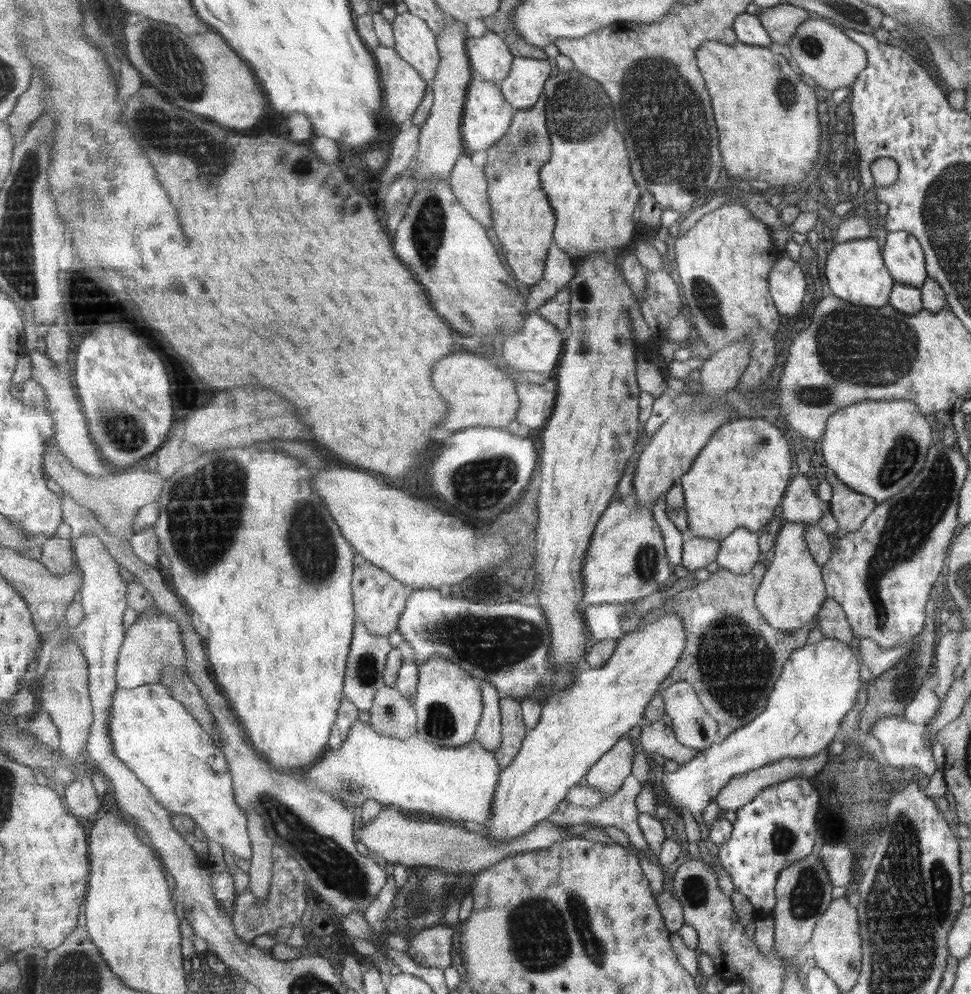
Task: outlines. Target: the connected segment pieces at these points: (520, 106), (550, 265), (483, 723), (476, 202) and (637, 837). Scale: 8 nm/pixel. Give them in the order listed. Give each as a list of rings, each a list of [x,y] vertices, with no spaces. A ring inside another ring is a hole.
[[[515,57],[511,74],[499,87],[504,97],[517,110],[522,111],[538,103],[551,74],[553,66],[547,60]]]
[[[556,242],[551,245],[546,262],[544,278],[530,287],[529,297],[525,300],[525,305],[528,308],[527,312],[537,312],[539,308],[544,304],[547,304],[547,301],[561,292],[562,288],[565,288],[567,284],[570,284],[577,274],[574,259],[574,257],[568,252],[565,252]]]
[[[480,681],[484,699],[484,713],[480,720],[476,739],[491,752],[495,752],[502,743],[502,708],[500,692],[489,681]]]
[[[469,153],[456,162],[456,167],[452,170],[451,185],[460,203],[484,224],[486,230],[493,230],[487,175],[484,167],[473,164]]]
[[[632,774],[624,782],[624,786],[620,791],[617,791],[612,795],[607,795],[599,806],[596,806],[595,808],[585,808],[584,806],[568,803],[565,806],[565,810],[559,808],[559,810],[556,810],[549,816],[548,820],[552,820],[555,824],[568,824],[568,826],[585,824],[587,822],[592,822],[600,827],[615,826],[628,835],[630,843],[635,846],[636,849],[653,854],[649,850],[649,843],[643,838],[643,829],[639,822],[640,816],[639,810],[637,810],[637,796],[641,794],[641,790],[643,790],[642,780],[639,780],[639,778]]]

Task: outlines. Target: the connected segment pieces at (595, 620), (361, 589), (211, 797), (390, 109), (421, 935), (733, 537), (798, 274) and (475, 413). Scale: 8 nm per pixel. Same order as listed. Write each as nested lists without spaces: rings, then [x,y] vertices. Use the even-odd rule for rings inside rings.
[[[633,602],[633,604],[627,604],[624,605],[621,604],[609,604],[609,603],[603,603],[603,604],[592,604],[588,605],[585,609],[585,616],[587,621],[588,629],[590,630],[590,633],[592,634],[592,637],[589,639],[588,647],[586,652],[591,652],[592,648],[595,644],[600,642],[601,640],[607,639],[615,639],[619,640],[621,639],[621,636],[626,634],[626,630],[623,628],[623,617],[630,612],[630,607],[633,607],[637,602]]]
[[[359,553],[354,560],[352,589],[358,618],[365,623],[369,632],[375,633],[377,636],[389,636],[398,630],[399,621],[406,609],[408,598],[414,591],[413,587],[403,584],[399,579],[391,576],[390,572],[369,562]]]
[[[154,682],[153,684],[144,684],[143,686],[132,689],[118,688],[112,696],[112,709],[110,710],[112,717],[109,723],[111,729],[111,738],[113,739],[113,746],[115,754],[139,777],[139,780],[153,793],[153,796],[164,805],[170,812],[189,815],[201,828],[208,840],[219,844],[221,848],[229,850],[233,856],[239,859],[239,863],[248,867],[251,866],[251,859],[253,858],[252,841],[248,833],[248,816],[247,813],[240,807],[236,801],[236,792],[234,791],[234,780],[232,772],[228,765],[228,759],[221,748],[217,747],[213,738],[208,732],[205,732],[203,725],[193,716],[193,713],[185,708],[185,705],[173,696],[172,690],[163,683]]]
[[[380,44],[372,50],[380,69],[380,81],[384,88],[384,111],[397,127],[403,127],[406,122],[413,122],[417,109],[424,102],[429,84],[421,73],[409,61],[403,60],[395,48]]]
[[[443,922],[419,931],[406,953],[421,966],[449,968],[453,962],[453,930]]]
[[[736,528],[723,540],[718,541],[719,550],[714,560],[719,567],[733,574],[747,574],[758,562],[758,533]]]
[[[785,252],[770,268],[767,284],[772,303],[781,316],[795,316],[801,310],[807,278],[800,262],[789,259]]]
[[[455,354],[447,356],[433,368],[433,382],[439,394],[450,406],[449,416],[441,424],[447,431],[461,431],[465,428],[488,427],[506,429],[513,420],[516,420],[520,397],[517,385],[507,372],[496,364],[483,357],[471,354]]]

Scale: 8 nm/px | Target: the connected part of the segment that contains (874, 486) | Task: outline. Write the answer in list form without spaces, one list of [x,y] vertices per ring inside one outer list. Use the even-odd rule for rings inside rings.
[[[907,400],[867,401],[838,408],[825,420],[823,437],[819,443],[826,467],[851,490],[869,496],[876,504],[895,496],[904,489],[925,462],[926,450],[933,438],[931,418],[924,417],[917,407]]]

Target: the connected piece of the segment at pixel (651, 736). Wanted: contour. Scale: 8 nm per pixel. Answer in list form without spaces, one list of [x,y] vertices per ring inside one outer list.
[[[661,720],[643,722],[642,745],[646,753],[657,752],[665,759],[671,759],[678,764],[689,763],[693,760],[693,748],[689,748],[677,738],[674,728],[667,726]]]

